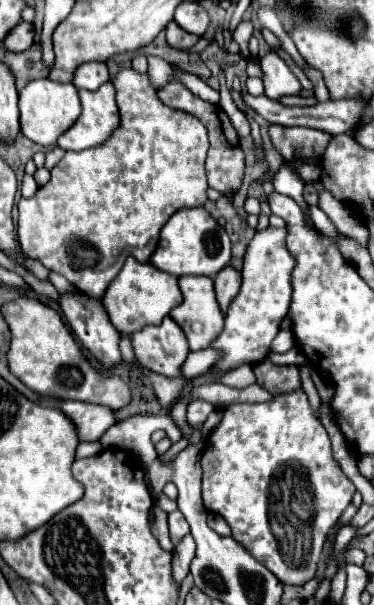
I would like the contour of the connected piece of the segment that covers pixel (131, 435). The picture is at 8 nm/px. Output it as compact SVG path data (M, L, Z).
M159 414L159 416L131 416L127 420L115 422L99 438L99 442L101 442L101 446L105 450L115 446L115 448L121 448L121 450L135 452L139 456L139 460L147 466L151 462L151 451L153 460L158 457L155 446L151 441L151 432L161 430L161 428L167 432L167 438L171 442L179 442L181 440L181 432L173 424L171 416Z

